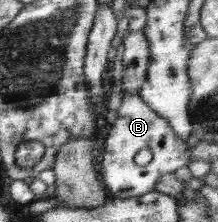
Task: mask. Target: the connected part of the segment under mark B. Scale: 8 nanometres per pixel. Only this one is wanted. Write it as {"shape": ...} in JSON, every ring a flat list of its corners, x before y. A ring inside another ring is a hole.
{"shape":[[125,95,117,110,117,122,112,125,97,156,97,166,105,189,115,199,141,197,156,190,165,173,173,173,177,168,189,164,189,148,185,140,177,137,168,120,153,111,139,95],[149,148,152,160,145,166,135,163,133,158,139,150]]}

